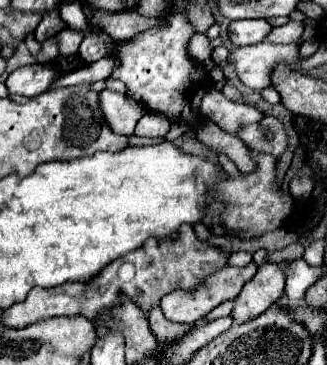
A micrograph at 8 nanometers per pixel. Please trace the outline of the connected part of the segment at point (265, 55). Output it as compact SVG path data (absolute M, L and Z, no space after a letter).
M262 41L250 47L238 47L230 51L228 63L234 67L238 79L250 89L270 87L270 75L274 67L280 63L294 65L292 69L300 69L300 53L298 45L276 45L270 41Z

